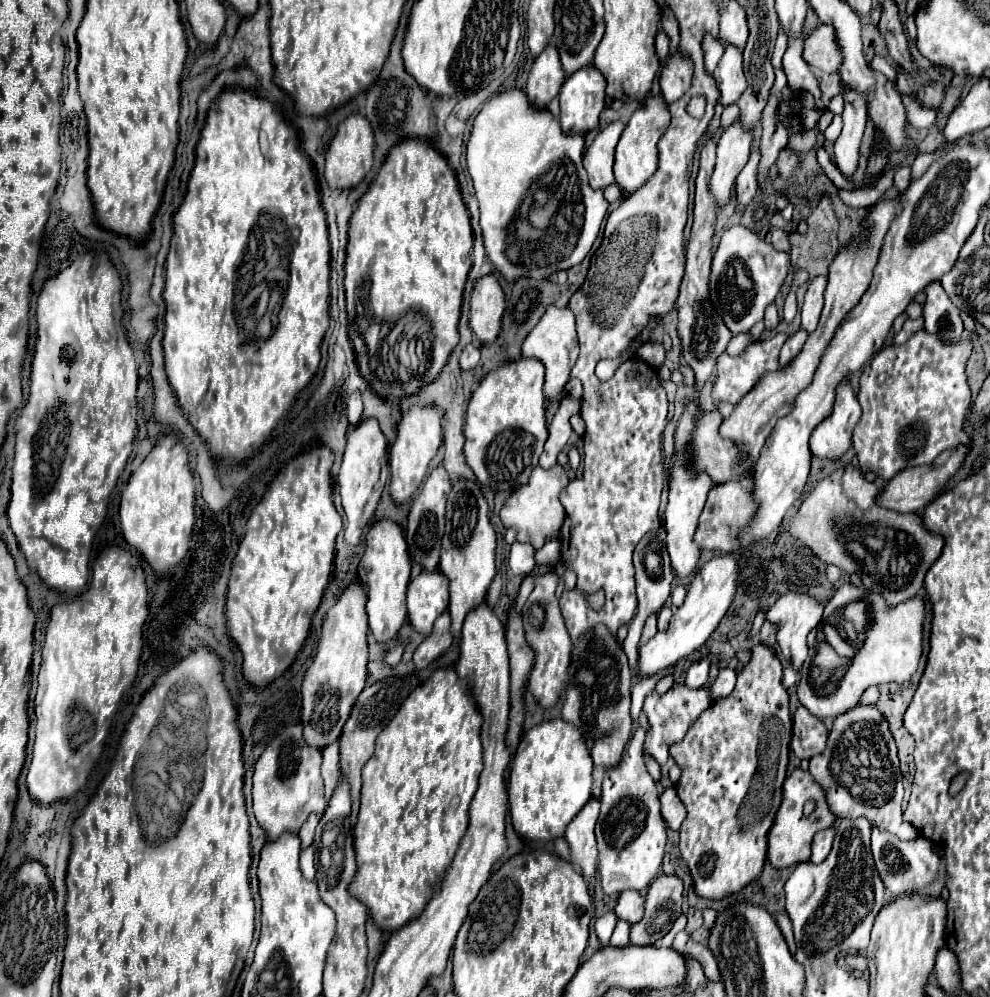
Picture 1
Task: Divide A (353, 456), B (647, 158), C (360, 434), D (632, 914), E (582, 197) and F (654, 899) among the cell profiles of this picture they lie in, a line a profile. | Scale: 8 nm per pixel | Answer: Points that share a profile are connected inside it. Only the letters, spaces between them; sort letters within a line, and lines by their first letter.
A C
B
D
E
F

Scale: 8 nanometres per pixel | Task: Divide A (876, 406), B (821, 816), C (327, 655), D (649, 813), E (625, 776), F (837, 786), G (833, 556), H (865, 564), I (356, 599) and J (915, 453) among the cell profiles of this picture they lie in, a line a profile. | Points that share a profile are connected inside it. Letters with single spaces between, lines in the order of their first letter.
A J
B
C I
D E
F
G H

